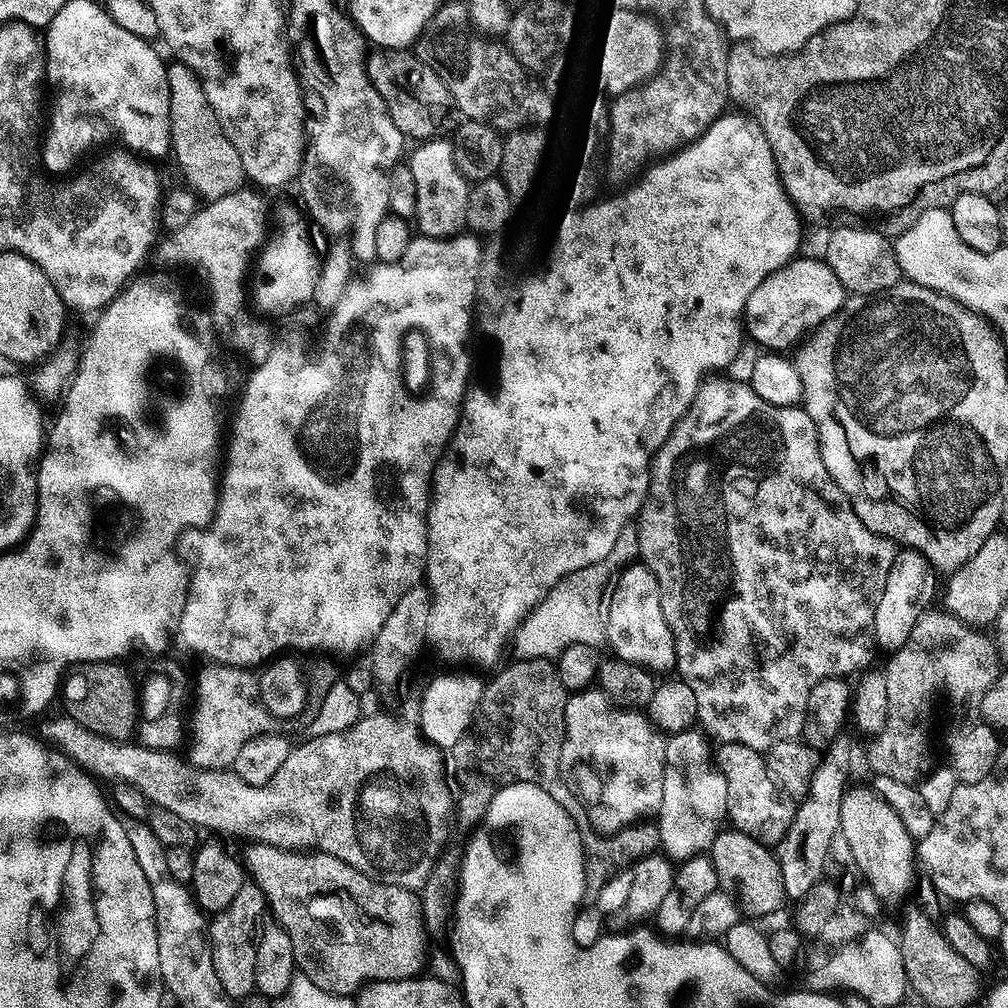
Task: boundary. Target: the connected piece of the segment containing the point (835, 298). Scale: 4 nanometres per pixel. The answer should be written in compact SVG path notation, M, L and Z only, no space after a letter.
M820 258L792 260L785 268L767 276L762 286L758 286L758 290L754 290L754 294L746 300L744 326L747 339L761 349L776 354L787 353L787 348L795 349L805 337L837 315L843 309L840 307L844 299L846 293L842 282L838 282L838 274L830 270L827 262Z

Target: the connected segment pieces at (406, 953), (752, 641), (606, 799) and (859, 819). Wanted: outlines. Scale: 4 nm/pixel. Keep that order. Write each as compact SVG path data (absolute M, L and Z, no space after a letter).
M259 842L249 843L247 847L244 858L242 857L243 863L246 865L247 875L250 877L251 883L258 885L262 894L265 895L267 911L270 913L271 919L276 919L273 921L278 927L286 930L286 934L290 934L297 969L303 975L308 976L310 982L314 982L314 986L318 986L335 996L352 998L365 986L375 983L376 980L410 980L419 977L425 971L424 940L426 941L426 933L423 921L420 918L417 897L409 889L399 888L393 884L383 884L381 880L376 880L373 876L367 876L365 872L359 872L354 866L347 865L342 858L334 858L330 854L319 850L289 850L273 844L261 844Z
M731 378L706 380L692 407L652 457L652 481L648 484L648 497L638 517L637 543L639 559L654 574L660 587L662 614L670 626L676 647L675 671L679 679L694 690L694 698L698 701L696 718L699 727L713 741L750 746L755 752L764 754L778 742L797 739L804 731L810 690L814 690L814 686L823 680L851 677L851 672L871 662L875 611L878 610L878 600L886 590L886 580L890 566L894 566L898 548L884 536L874 535L860 521L858 514L854 514L848 495L838 486L838 482L834 482L830 470L826 470L826 462L822 462L816 427L803 407L775 408L758 398L748 382L737 382Z
M591 686L569 695L560 762L570 766L575 793L601 833L618 832L659 813L667 746L665 733L643 711L621 708L602 688Z
M849 787L842 798L842 818L840 819L839 835L848 843L852 851L852 860L858 871L864 875L863 883L872 889L877 898L892 896L899 888L908 888L912 884L912 864L914 868L914 838L906 830L902 818L896 813L879 794L875 787Z

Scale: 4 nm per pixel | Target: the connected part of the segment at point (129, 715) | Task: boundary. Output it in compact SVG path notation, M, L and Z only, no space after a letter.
M97 662L73 667L62 681L62 700L68 703L67 715L88 730L97 732L106 739L128 742L137 731L142 713L138 684L120 662Z

